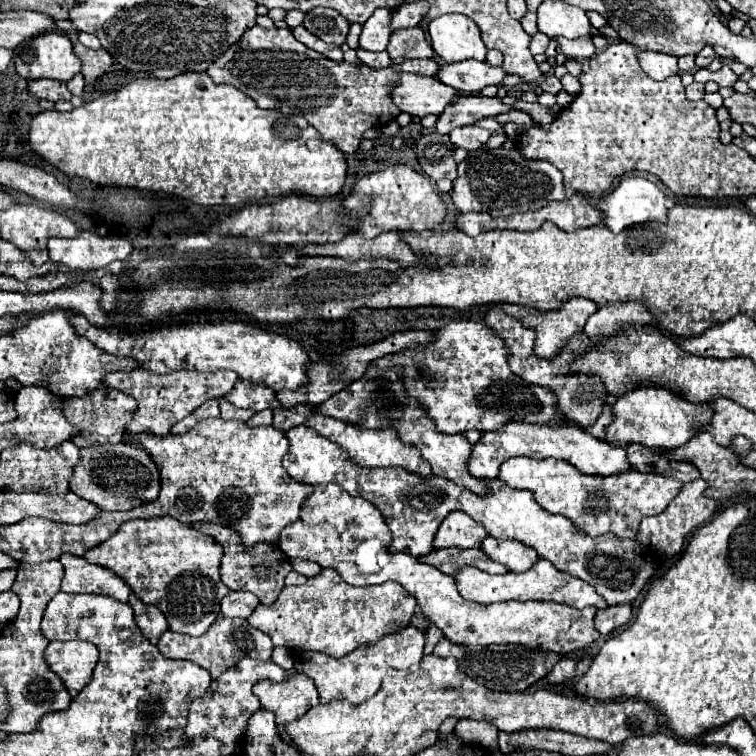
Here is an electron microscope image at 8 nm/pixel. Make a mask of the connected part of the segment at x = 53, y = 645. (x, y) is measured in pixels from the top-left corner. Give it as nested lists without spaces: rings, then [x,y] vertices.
[[[51,641],[45,649],[45,659],[75,697],[91,681],[99,651],[89,641]]]

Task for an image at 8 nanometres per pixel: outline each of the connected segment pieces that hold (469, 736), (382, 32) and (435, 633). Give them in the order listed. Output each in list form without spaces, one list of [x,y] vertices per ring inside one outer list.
[[[461,719],[453,731],[463,743],[467,745],[479,745],[489,749],[491,753],[497,751],[497,727],[485,721],[473,721],[473,719]]]
[[[377,9],[363,25],[359,47],[365,51],[385,51],[391,37],[389,21],[391,21],[391,9]]]
[[[427,621],[427,633],[425,633],[425,653],[431,653],[433,647],[437,645],[437,641],[443,637],[443,633],[439,629],[435,629],[435,625],[431,625],[431,621]]]

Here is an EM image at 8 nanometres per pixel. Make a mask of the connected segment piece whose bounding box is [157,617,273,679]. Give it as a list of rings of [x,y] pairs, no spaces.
[[[217,617],[215,623],[203,635],[199,635],[199,637],[167,631],[167,633],[161,635],[157,647],[169,659],[195,661],[197,665],[201,665],[203,669],[207,669],[213,679],[217,679],[227,667],[235,665],[243,657],[251,657],[251,659],[259,659],[259,661],[269,661],[271,659],[271,651],[273,651],[273,641],[265,633],[259,633],[257,629],[253,629],[243,619]]]

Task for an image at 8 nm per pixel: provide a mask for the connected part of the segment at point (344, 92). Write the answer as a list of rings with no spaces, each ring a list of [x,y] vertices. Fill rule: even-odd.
[[[259,25],[247,29],[241,41],[207,69],[207,75],[215,83],[237,87],[261,109],[303,115],[323,139],[331,141],[343,153],[357,151],[367,129],[383,127],[401,113],[389,97],[395,73],[395,67],[375,71],[367,65],[335,63],[299,43],[291,29],[263,29]]]

